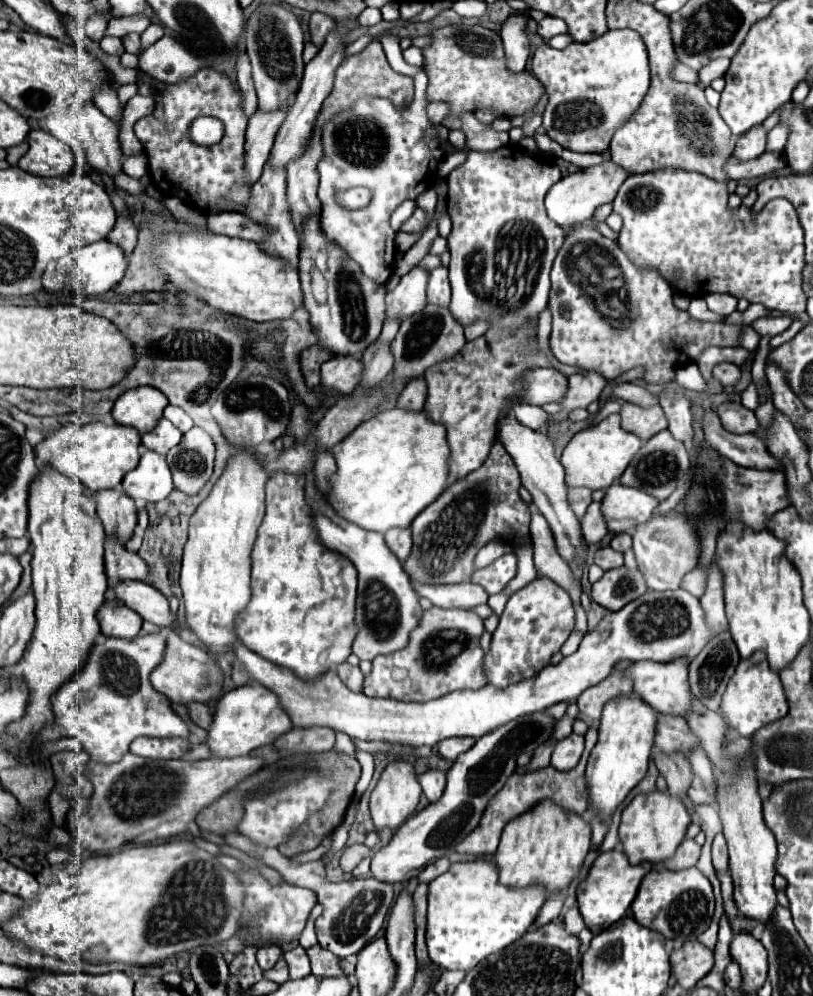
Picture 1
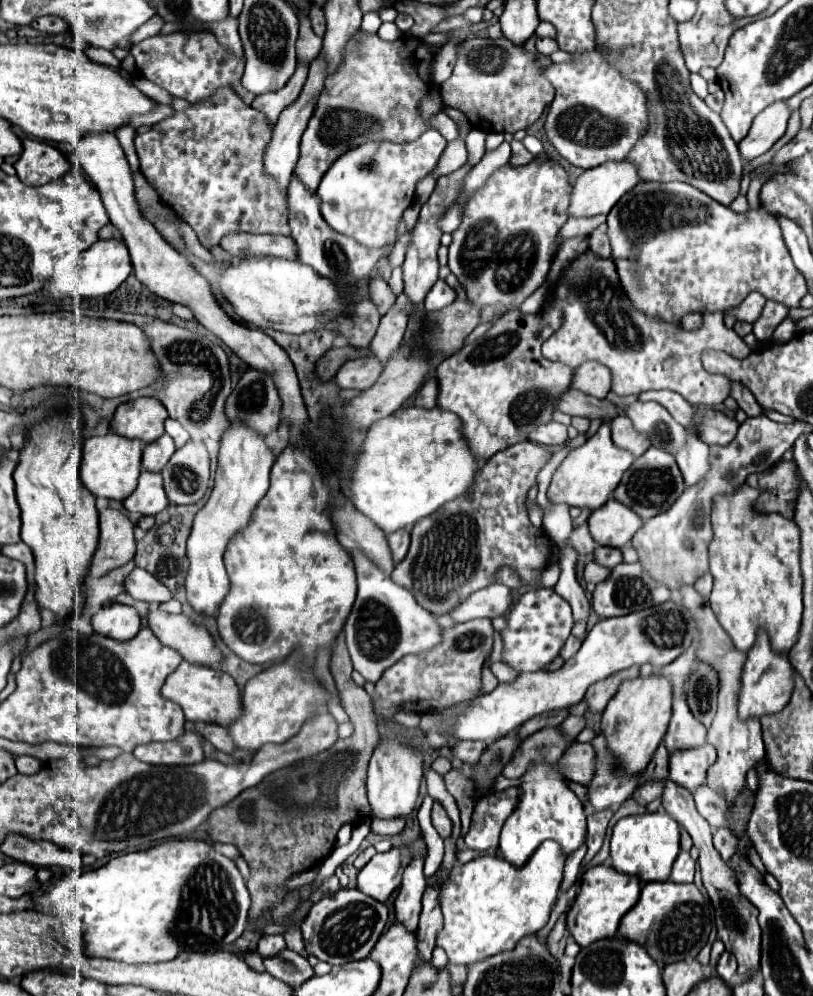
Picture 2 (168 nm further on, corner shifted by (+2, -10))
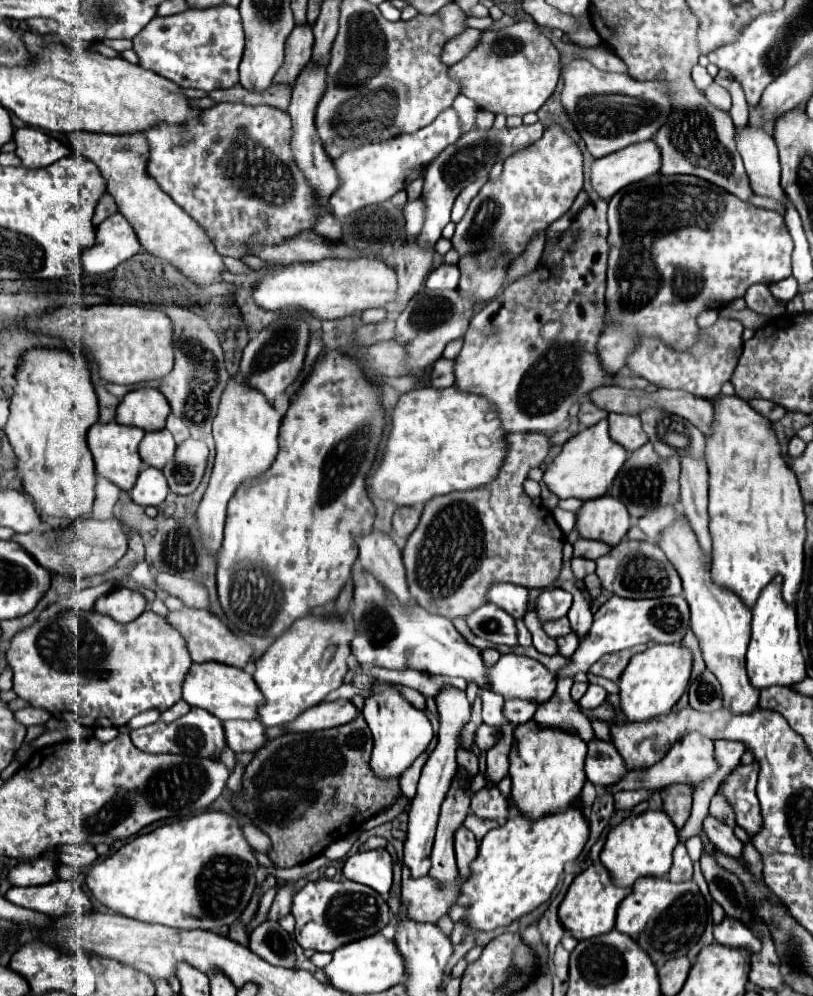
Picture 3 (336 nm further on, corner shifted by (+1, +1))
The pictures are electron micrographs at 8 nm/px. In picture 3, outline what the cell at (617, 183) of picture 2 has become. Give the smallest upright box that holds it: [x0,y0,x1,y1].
[592,141,662,199]

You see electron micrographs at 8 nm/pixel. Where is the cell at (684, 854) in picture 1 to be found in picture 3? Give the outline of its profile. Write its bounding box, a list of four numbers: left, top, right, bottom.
[668,843,692,881]

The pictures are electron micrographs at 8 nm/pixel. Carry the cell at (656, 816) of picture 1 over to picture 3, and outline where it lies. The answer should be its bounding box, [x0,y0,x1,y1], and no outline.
[600,809,678,887]

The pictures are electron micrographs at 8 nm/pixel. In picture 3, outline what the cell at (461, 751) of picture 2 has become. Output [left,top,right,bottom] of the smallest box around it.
[476,725,498,751]

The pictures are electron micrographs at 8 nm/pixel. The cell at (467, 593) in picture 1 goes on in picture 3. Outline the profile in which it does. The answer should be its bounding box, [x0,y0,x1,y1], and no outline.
[486,583,530,619]

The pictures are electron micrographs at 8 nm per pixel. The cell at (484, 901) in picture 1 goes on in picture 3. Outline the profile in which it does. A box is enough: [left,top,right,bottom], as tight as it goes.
[450,807,590,931]

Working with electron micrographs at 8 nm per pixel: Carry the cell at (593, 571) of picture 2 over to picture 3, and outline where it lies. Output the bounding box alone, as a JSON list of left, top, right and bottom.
[572,557,596,579]

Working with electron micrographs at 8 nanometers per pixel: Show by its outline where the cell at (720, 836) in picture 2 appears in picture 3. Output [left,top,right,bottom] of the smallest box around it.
[710,789,736,827]

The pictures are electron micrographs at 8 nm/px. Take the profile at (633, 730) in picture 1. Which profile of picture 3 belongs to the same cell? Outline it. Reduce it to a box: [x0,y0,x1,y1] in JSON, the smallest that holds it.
[620,645,692,721]

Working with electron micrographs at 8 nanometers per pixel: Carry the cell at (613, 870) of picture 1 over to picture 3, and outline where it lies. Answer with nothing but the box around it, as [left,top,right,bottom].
[558,863,630,941]

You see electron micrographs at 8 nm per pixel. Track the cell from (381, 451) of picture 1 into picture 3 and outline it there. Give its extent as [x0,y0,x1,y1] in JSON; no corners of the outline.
[372,385,508,505]

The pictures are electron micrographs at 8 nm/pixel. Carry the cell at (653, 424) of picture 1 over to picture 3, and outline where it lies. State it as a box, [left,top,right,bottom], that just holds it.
[608,413,648,453]

